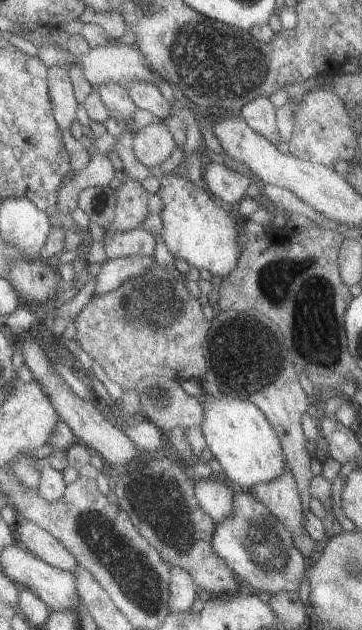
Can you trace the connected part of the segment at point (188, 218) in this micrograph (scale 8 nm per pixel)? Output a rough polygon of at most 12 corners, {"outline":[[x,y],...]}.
{"outline":[[184,172],[158,178],[158,236],[216,280],[238,266],[240,222]]}

